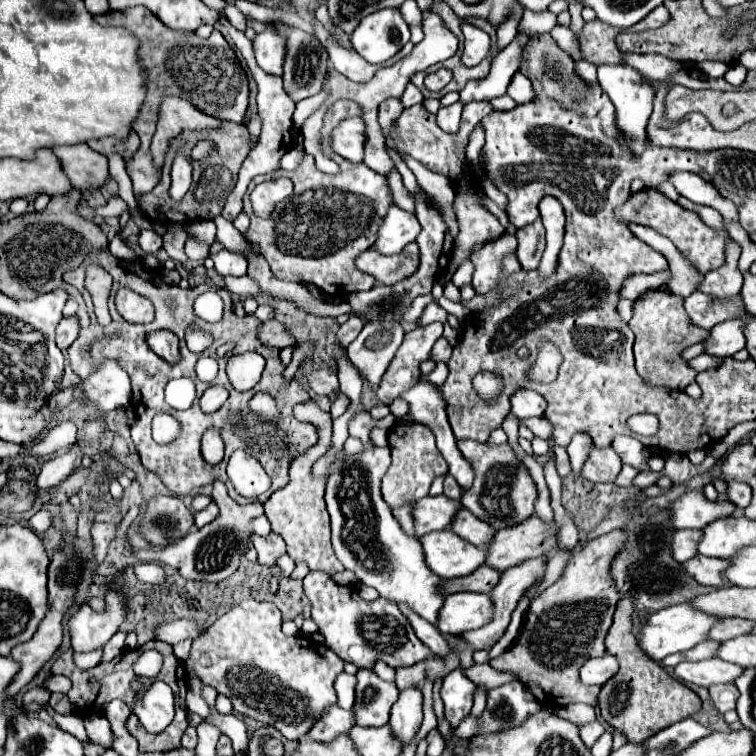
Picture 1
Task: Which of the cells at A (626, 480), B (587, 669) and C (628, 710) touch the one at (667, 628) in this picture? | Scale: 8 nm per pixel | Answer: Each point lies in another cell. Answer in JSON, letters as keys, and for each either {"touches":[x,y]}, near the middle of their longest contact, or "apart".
{"A":"apart","B":"apart","C":{"touches":[645,651]}}

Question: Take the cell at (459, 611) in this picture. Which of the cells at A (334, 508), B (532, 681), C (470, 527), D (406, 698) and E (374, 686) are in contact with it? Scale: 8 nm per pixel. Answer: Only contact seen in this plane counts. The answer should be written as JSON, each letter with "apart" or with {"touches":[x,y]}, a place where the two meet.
{"A":{"touches":[439,610]},"B":"apart","C":"apart","D":"apart","E":"apart"}

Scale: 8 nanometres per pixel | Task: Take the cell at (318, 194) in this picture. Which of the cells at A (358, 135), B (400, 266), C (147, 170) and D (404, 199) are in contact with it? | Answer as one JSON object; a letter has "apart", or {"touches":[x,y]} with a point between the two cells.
{"A":{"touches":[334,150]},"B":{"touches":[361,269]},"C":"apart","D":{"touches":[390,189]}}

